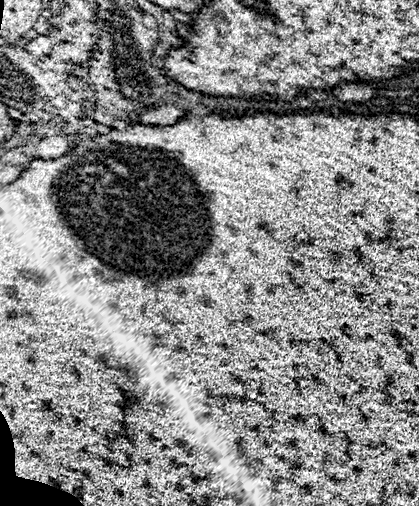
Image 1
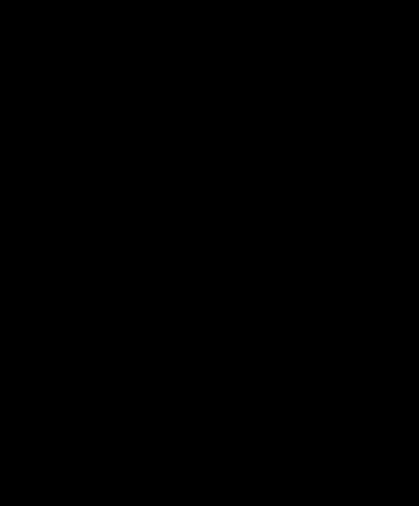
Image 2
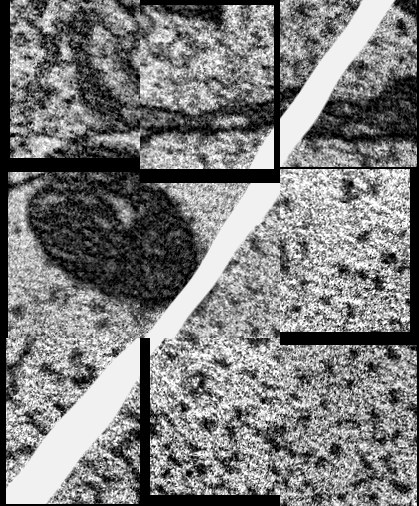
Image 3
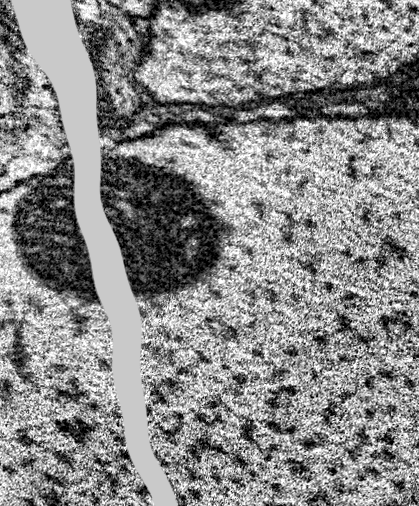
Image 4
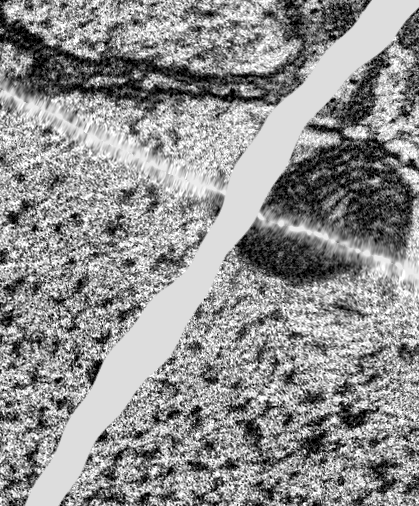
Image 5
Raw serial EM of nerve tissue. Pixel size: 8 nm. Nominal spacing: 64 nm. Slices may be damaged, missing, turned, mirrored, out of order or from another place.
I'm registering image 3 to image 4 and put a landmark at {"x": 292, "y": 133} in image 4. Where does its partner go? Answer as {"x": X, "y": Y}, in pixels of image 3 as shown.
{"x": 255, "y": 138}

